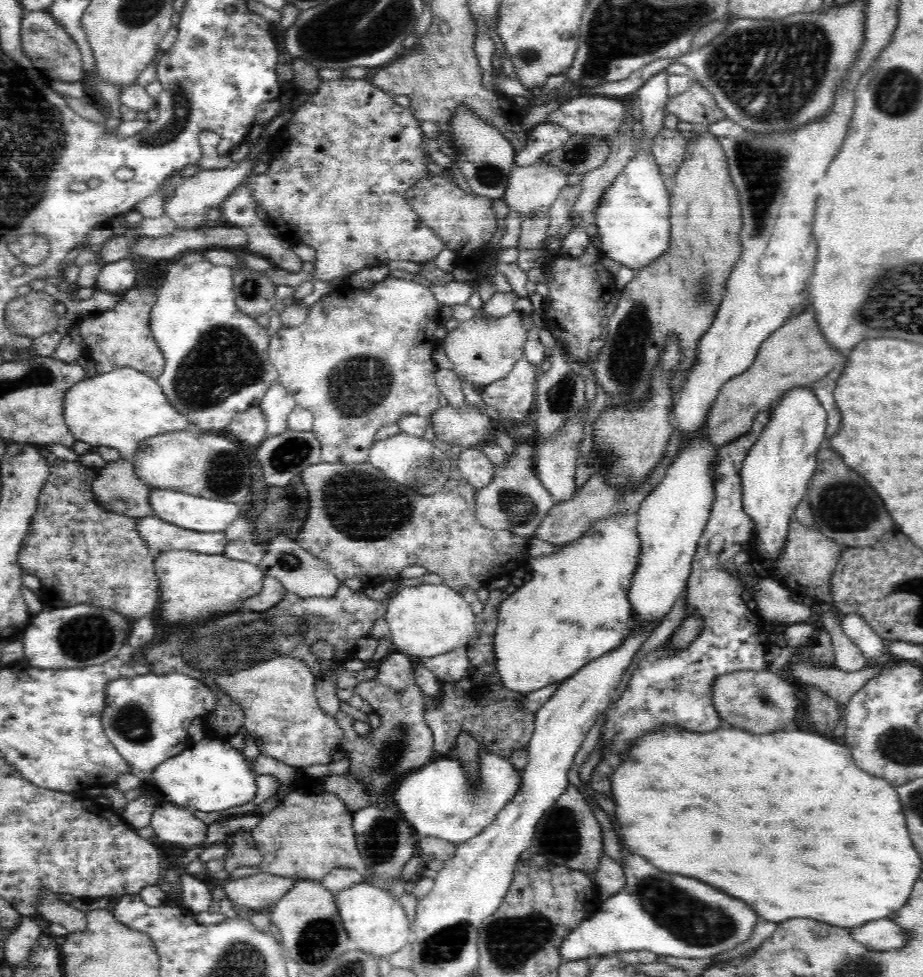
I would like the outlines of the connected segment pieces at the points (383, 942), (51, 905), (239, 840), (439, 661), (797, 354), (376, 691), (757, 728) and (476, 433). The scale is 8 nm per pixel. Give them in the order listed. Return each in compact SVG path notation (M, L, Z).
M372 883L361 884L334 893L337 910L348 937L357 945L357 949L377 958L388 958L406 944L412 942L411 927L404 908L393 892Z
M43 893L43 900L39 902L36 915L39 913L49 923L56 922L64 926L68 934L83 932L86 928L85 913L60 900L56 893Z
M239 829L232 833L232 845L225 860L225 870L232 873L240 866L258 866L263 862L263 854L258 850L250 830Z
M464 646L444 654L433 657L419 657L425 667L430 670L439 681L455 683L464 676L469 668L469 658Z
M810 309L795 317L785 319L784 324L761 344L754 362L742 374L736 375L724 384L708 414L706 434L710 435L710 441L718 446L732 442L739 435L748 433L755 418L765 411L770 412L772 405L776 404L781 395L790 388L816 382L834 370L836 365L844 365L844 354L832 349L825 341Z
M391 651L379 662L372 679L356 685L355 694L362 697L380 716L381 724L372 729L370 738L344 738L350 766L347 775L360 781L372 804L378 798L391 800L391 790L417 766L424 766L432 758L433 734L424 716L426 699L415 681L413 658L400 651Z
M768 667L761 668L760 671L742 670L718 675L713 680L712 689L713 705L722 722L726 725L739 726L740 729L755 732L756 734L777 731L781 728L793 728L793 716L797 712L800 695L794 691L794 687L790 685L790 682L781 678L775 671L770 671Z
M467 400L460 408L454 408L450 405L445 408L439 407L432 417L432 430L436 439L442 440L447 444L458 444L464 447L479 448L482 443L492 441L495 435L494 422L482 410L470 405Z

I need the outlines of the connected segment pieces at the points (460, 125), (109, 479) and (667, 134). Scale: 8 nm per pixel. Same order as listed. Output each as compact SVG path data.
M467 104L453 108L448 124L440 126L440 150L454 162L454 167L462 172L472 193L488 198L503 199L515 162L515 146L502 131L492 126L481 115L476 114Z
M120 460L108 462L98 470L97 477L91 484L91 491L95 500L103 504L103 509L111 511L117 500L134 500L134 516L139 520L153 514L149 501L152 488L136 477L133 462Z
M662 126L662 130L655 137L655 144L651 146L651 153L655 155L660 176L664 178L667 184L684 160L688 139L682 137L680 133L681 131L677 128L670 130Z

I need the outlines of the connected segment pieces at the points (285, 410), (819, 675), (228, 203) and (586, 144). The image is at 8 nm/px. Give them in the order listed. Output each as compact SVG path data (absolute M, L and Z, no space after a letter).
M278 382L270 385L259 406L268 426L268 437L272 437L286 432L289 415L297 403L288 390Z
M810 661L790 662L789 669L790 674L804 685L811 685L827 694L841 708L842 713L850 697L878 674L876 663L865 670L853 672L839 670L836 666L817 666Z
M242 184L224 202L220 203L218 208L221 211L224 222L240 227L247 234L246 250L248 252L258 253L262 256L267 255L268 260L274 262L279 269L287 270L288 272L300 272L304 261L294 253L293 245L286 239L282 236L274 236L268 231L264 220L256 215L256 206L256 201L254 201L250 190Z
M572 135L564 146L544 154L542 160L560 167L566 174L583 174L602 166L611 145L604 139L590 139L586 135Z

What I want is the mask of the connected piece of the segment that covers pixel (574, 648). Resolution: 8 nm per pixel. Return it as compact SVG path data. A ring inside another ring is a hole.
M604 518L604 520L594 522L592 528L586 531L580 539L573 540L571 543L564 543L564 546L558 545L558 550L554 554L542 556L542 558L536 558L536 560L534 560L534 557L530 557L530 560L525 560L525 562L530 562L530 568L534 570L534 576L532 576L530 582L527 581L526 584L519 586L514 593L504 599L504 602L500 605L497 618L495 638L496 667L500 678L503 679L504 686L511 691L524 691L530 696L535 690L542 689L547 684L566 680L579 669L583 669L583 666L590 660L620 648L622 642L638 628L638 617L634 615L632 605L630 605L630 600L628 600L628 588L630 588L630 582L632 582L632 574L636 572L638 558L640 558L640 538L638 534L634 530L622 528L622 524L616 518Z

